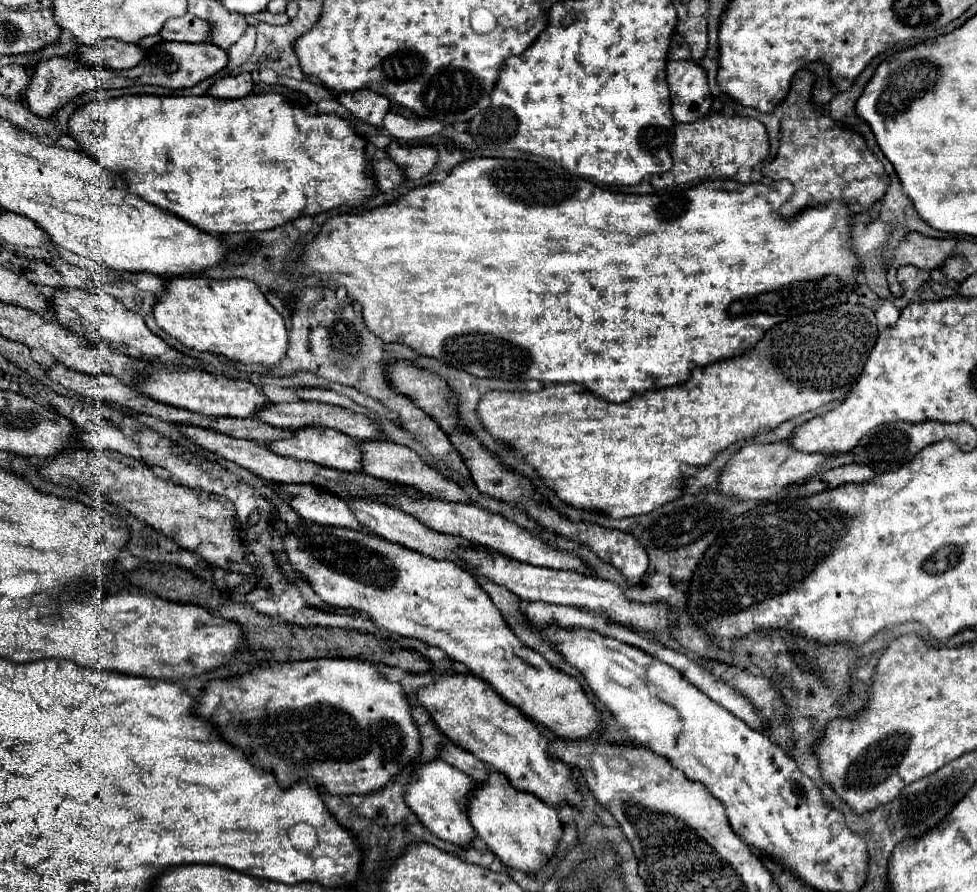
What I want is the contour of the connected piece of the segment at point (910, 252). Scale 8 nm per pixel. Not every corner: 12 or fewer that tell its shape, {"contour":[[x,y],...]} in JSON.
{"contour":[[909,232],[895,250],[899,266],[935,270],[955,248]]}

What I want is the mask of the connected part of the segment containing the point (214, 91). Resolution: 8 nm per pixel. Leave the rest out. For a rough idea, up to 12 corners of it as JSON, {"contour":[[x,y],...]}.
{"contour":[[251,74],[225,76],[209,86],[213,98],[235,100],[251,94]]}

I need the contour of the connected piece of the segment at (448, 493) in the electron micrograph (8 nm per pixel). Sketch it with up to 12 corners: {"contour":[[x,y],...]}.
{"contour":[[363,440],[363,472],[431,498],[469,502],[467,494],[413,450]]}

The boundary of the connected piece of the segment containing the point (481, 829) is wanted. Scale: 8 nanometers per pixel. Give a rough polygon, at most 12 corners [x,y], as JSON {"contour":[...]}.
{"contour":[[499,772],[477,784],[467,818],[503,864],[545,866],[561,838],[551,804]]}

